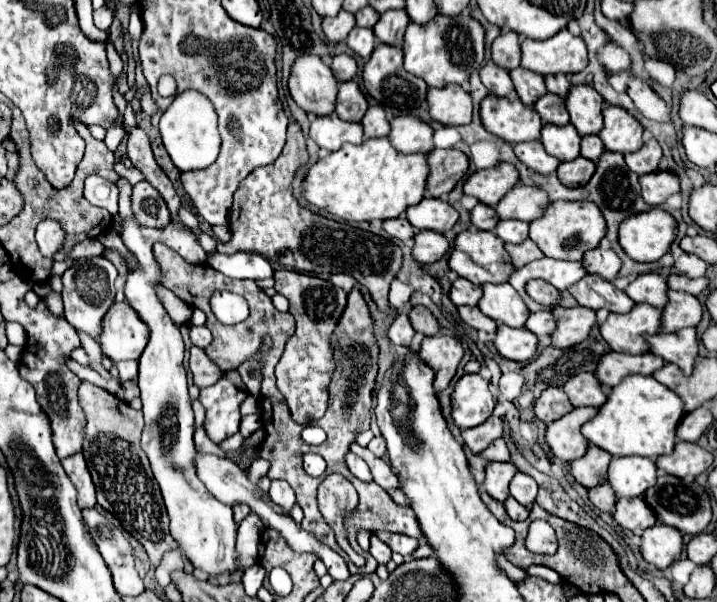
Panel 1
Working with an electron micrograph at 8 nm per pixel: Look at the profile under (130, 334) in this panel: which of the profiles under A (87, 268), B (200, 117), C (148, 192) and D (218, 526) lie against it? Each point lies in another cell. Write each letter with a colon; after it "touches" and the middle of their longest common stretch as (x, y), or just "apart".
A: touches (103, 319)
B: apart
C: apart
D: touches (145, 324)

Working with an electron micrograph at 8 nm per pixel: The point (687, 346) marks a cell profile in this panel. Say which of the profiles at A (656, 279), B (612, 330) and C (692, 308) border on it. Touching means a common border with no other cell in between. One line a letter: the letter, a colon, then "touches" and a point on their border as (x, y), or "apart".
A: apart
B: touches (649, 335)
C: touches (677, 330)

